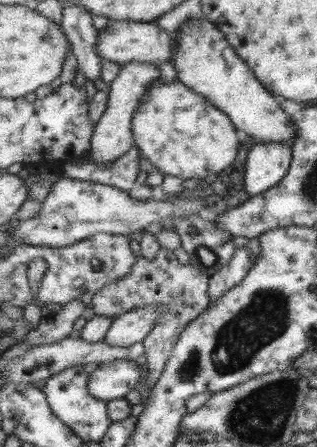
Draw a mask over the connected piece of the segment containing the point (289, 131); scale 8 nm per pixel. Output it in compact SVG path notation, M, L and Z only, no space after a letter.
M205 17L191 20L179 30L177 39L180 44L173 65L179 71L179 81L210 99L219 110L226 111L235 129L243 130L257 143L285 141L290 145L295 140L289 108L254 77L246 61L231 48L226 35L214 22Z

